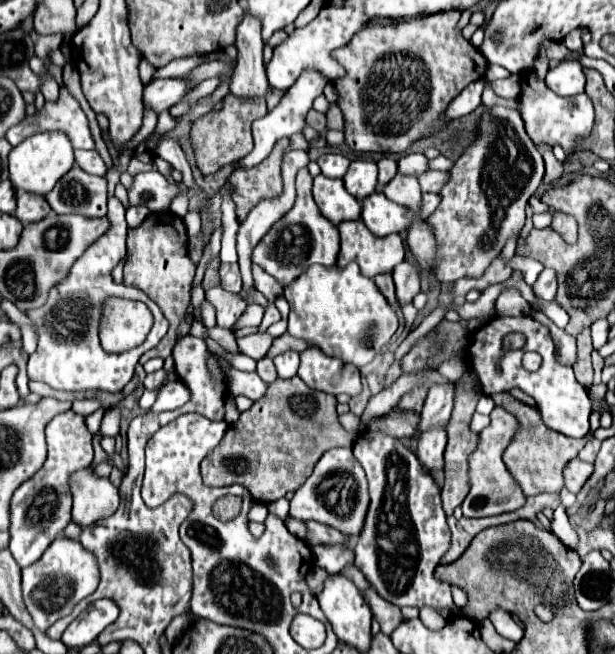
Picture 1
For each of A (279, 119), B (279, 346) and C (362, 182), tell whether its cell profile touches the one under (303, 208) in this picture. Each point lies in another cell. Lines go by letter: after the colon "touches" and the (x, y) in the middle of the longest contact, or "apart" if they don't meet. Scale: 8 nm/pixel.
A: apart
B: apart
C: apart

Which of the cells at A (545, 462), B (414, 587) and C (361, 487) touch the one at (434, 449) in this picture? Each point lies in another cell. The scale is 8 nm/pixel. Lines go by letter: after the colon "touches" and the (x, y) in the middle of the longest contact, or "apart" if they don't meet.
A: apart
B: touches (420, 461)
C: apart

